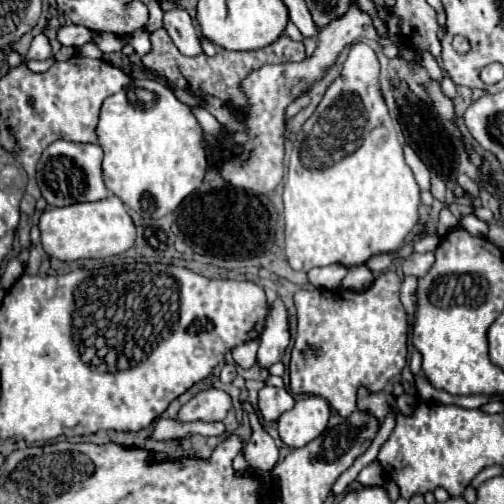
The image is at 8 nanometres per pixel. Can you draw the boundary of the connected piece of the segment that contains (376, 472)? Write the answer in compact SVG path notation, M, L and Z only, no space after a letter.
M374 461L374 463L370 463L368 467L364 467L364 469L358 473L356 481L358 481L360 485L364 485L364 487L382 487L382 485L384 485L384 471L382 471L380 465Z

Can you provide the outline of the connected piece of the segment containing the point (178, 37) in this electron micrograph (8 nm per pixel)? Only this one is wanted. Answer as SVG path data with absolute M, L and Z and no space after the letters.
M176 7L172 11L166 11L164 13L164 29L172 37L174 45L180 49L180 53L184 53L188 57L202 53L200 37L192 25L190 15L184 9Z

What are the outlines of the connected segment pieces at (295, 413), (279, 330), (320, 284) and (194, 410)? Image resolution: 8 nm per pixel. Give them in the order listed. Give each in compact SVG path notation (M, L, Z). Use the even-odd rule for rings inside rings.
M304 397L278 417L280 439L296 449L316 439L330 419L330 407L322 397Z
M278 298L270 305L270 313L266 317L266 327L260 337L260 347L258 347L258 355L256 355L258 365L262 369L268 369L276 361L280 361L288 343L290 343L290 331L288 331L286 307Z
M326 265L326 267L316 267L308 271L308 281L318 287L318 289L338 289L340 281L346 275L344 265Z
M206 389L194 395L176 415L178 421L224 421L230 409L230 395L220 389Z

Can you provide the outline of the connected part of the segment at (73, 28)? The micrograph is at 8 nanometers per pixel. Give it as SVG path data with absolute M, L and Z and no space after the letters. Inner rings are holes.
M64 25L58 29L58 41L62 45L72 45L72 47L82 47L84 43L92 41L92 31L82 25Z

